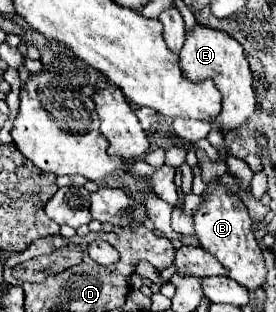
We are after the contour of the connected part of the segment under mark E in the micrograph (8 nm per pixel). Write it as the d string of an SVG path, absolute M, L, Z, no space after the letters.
M196 26L186 34L186 44L180 52L180 68L184 72L184 78L192 82L204 82L212 78L214 86L222 94L222 112L216 116L214 124L222 134L228 134L232 130L238 130L256 110L256 96L254 96L254 76L248 68L248 62L244 58L244 52L240 44L228 36L226 32L212 30L206 26Z

